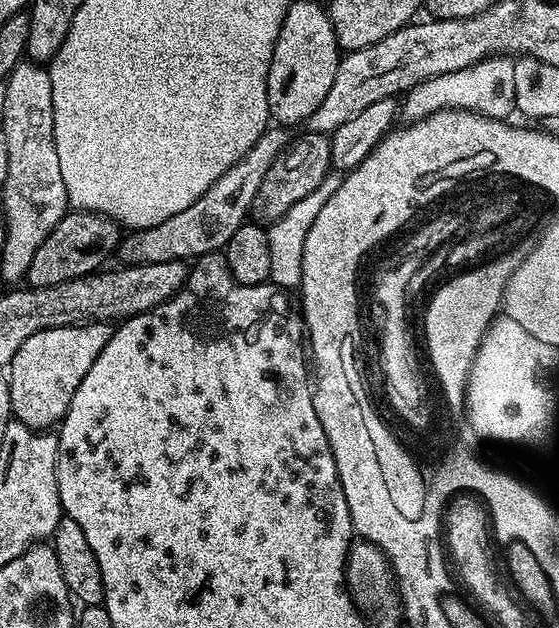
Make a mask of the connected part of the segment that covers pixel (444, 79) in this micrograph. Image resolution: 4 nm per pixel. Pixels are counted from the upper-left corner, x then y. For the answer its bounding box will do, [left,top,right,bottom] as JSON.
[403,55,517,121]

